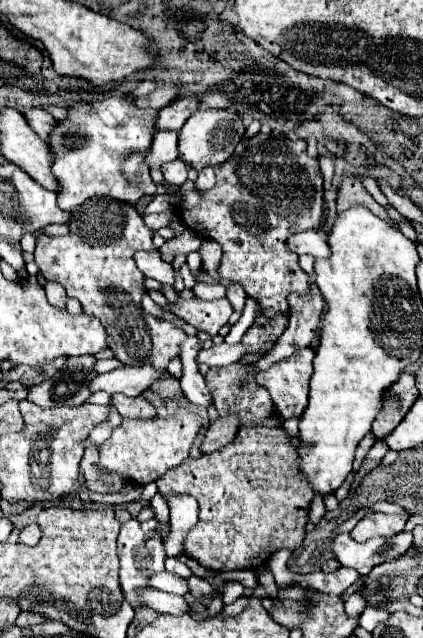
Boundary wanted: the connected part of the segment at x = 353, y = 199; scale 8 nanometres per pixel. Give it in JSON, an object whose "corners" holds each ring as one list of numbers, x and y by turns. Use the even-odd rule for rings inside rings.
{"corners":[[343,178,341,186,339,186,339,196,337,196,337,212,343,212,347,208,353,208,353,206,365,206,369,208,373,214,377,214,379,218,387,218,383,206,379,206,371,194,363,188,363,184,357,180,357,178]]}

